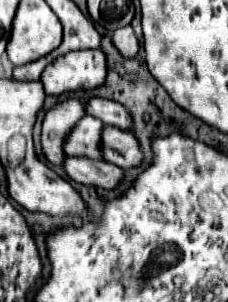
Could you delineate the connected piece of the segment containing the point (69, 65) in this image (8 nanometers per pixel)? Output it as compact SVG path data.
M102 50L68 52L54 60L42 74L46 94L92 90L106 82L106 54Z

